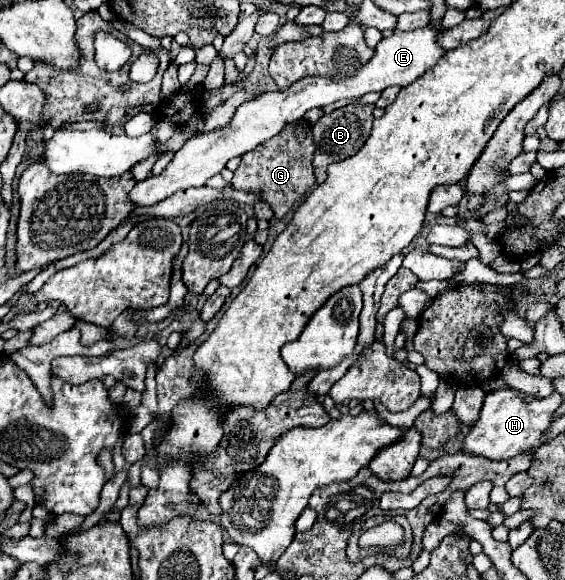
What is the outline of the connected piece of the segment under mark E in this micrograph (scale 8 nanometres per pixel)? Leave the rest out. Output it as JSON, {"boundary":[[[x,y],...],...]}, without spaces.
{"boundary":[[[439,24],[435,28],[427,26],[427,28],[419,28],[419,30],[411,30],[411,32],[395,30],[391,38],[383,38],[377,44],[375,56],[365,64],[365,68],[361,68],[351,78],[303,78],[283,92],[265,92],[251,102],[241,104],[235,110],[235,114],[227,126],[205,132],[205,134],[201,134],[201,132],[193,134],[185,142],[185,146],[179,152],[175,152],[173,160],[159,176],[149,176],[143,182],[137,182],[137,188],[133,188],[133,196],[129,200],[133,200],[139,206],[153,206],[153,204],[165,200],[167,196],[171,196],[173,192],[205,186],[205,182],[211,176],[219,174],[231,158],[243,156],[245,152],[259,146],[261,142],[277,136],[285,124],[301,120],[303,114],[315,106],[329,106],[339,100],[361,98],[369,92],[381,92],[393,84],[397,84],[397,86],[411,84],[425,70],[429,70],[439,60],[439,56],[445,52],[435,42],[437,32],[439,32]]]}

